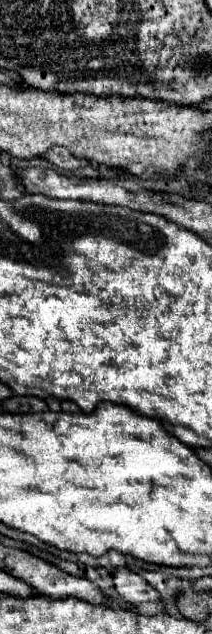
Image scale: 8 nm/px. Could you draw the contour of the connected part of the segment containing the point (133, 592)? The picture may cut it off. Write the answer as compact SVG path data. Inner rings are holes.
M115 568L113 572L117 592L131 604L141 606L145 602L159 602L159 594L153 586L149 586L139 574L129 568Z

